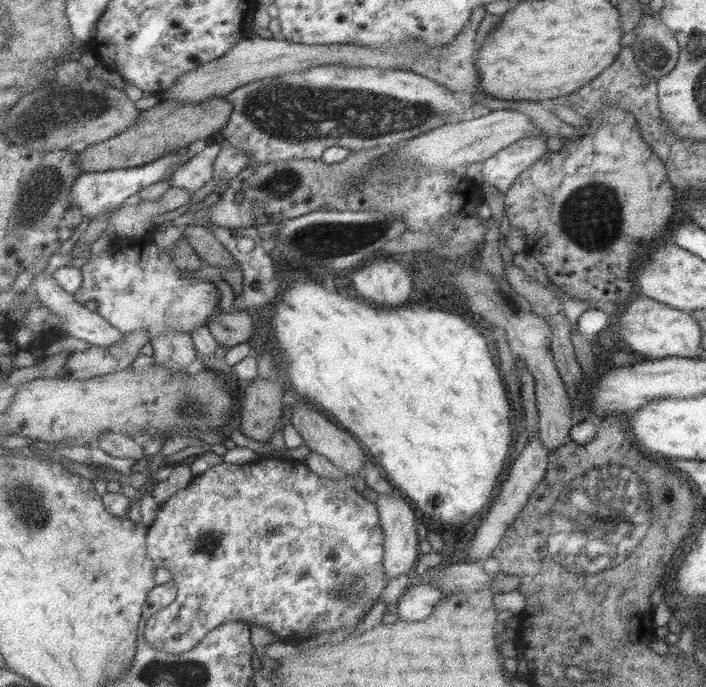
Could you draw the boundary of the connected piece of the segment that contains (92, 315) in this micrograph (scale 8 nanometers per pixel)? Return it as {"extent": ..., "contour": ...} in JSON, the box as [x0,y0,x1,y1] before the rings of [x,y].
{"extent":[29,272,123,347],"contour":[[[44,272],[39,274],[33,273],[29,285],[35,291],[36,298],[38,298],[39,302],[45,306],[45,308],[49,308],[49,310],[59,318],[61,327],[66,331],[68,336],[79,338],[79,340],[84,340],[91,345],[97,345],[99,347],[109,347],[123,339],[123,333],[113,328],[101,315],[98,315],[96,311],[89,311],[84,305],[75,301],[73,295],[63,290],[52,275],[45,275]]]}

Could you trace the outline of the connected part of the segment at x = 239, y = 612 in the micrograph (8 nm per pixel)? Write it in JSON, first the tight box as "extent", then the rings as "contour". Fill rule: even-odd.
{"extent":[143,455,387,655],"contour":[[[263,455],[257,461],[245,464],[229,464],[221,461],[203,473],[193,476],[188,485],[177,490],[169,499],[158,506],[153,523],[147,527],[146,554],[156,568],[166,568],[172,581],[176,584],[176,597],[165,608],[159,609],[145,622],[143,638],[163,653],[178,655],[191,650],[210,630],[223,622],[243,620],[248,624],[259,624],[275,634],[279,641],[314,640],[321,632],[329,630],[351,631],[361,621],[368,610],[381,600],[387,578],[383,572],[383,534],[376,511],[376,504],[367,501],[361,493],[353,489],[348,481],[334,480],[311,472],[301,461],[280,458],[274,455]]]}

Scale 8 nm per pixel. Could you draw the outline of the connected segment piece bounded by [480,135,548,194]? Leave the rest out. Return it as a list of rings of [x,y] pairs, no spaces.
[[[545,135],[519,138],[513,144],[481,161],[481,176],[485,185],[494,186],[499,192],[505,194],[522,170],[548,152],[545,139]]]

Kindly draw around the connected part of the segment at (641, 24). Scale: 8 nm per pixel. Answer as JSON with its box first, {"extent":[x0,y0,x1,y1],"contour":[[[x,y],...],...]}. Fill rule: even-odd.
{"extent":[629,14,679,77],"contour":[[[641,14],[634,30],[634,39],[629,48],[633,53],[633,59],[637,69],[650,77],[665,76],[675,66],[679,55],[678,43],[674,40],[672,32],[661,20],[653,17],[653,14]]]}

